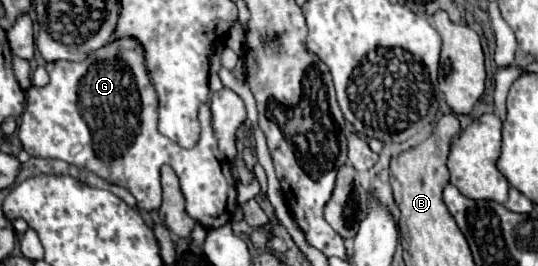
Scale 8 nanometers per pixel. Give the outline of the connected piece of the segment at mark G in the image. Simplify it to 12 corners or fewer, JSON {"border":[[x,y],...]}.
{"border":[[144,46],[48,62],[18,136],[158,210],[174,168],[186,214],[230,222],[236,180],[208,104],[186,150],[158,132]]}

